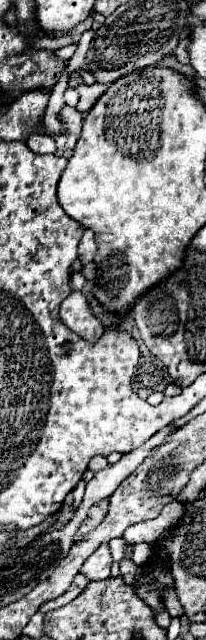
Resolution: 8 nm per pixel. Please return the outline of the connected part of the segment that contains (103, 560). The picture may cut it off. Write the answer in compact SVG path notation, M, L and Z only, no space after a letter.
M102 544L82 566L82 574L90 580L104 580L110 578L110 566L112 566L112 554L110 546Z

